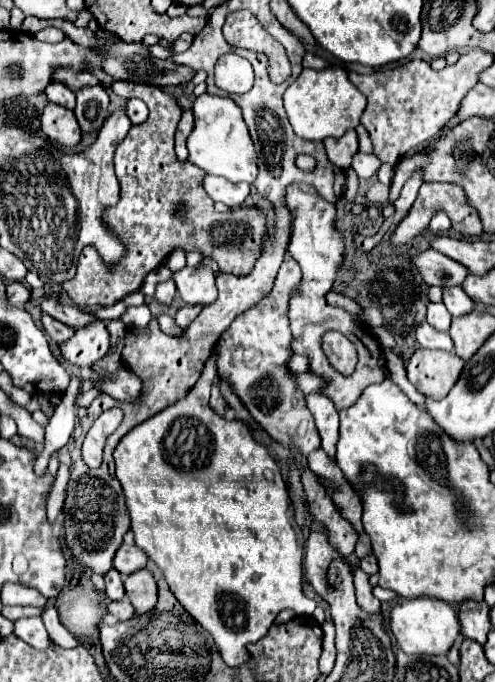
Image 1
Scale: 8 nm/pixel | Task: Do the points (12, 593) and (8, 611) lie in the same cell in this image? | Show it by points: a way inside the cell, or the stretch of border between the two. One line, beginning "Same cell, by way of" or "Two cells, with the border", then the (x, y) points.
Two cells, with the border (4, 606), (34, 606), (44, 609)

